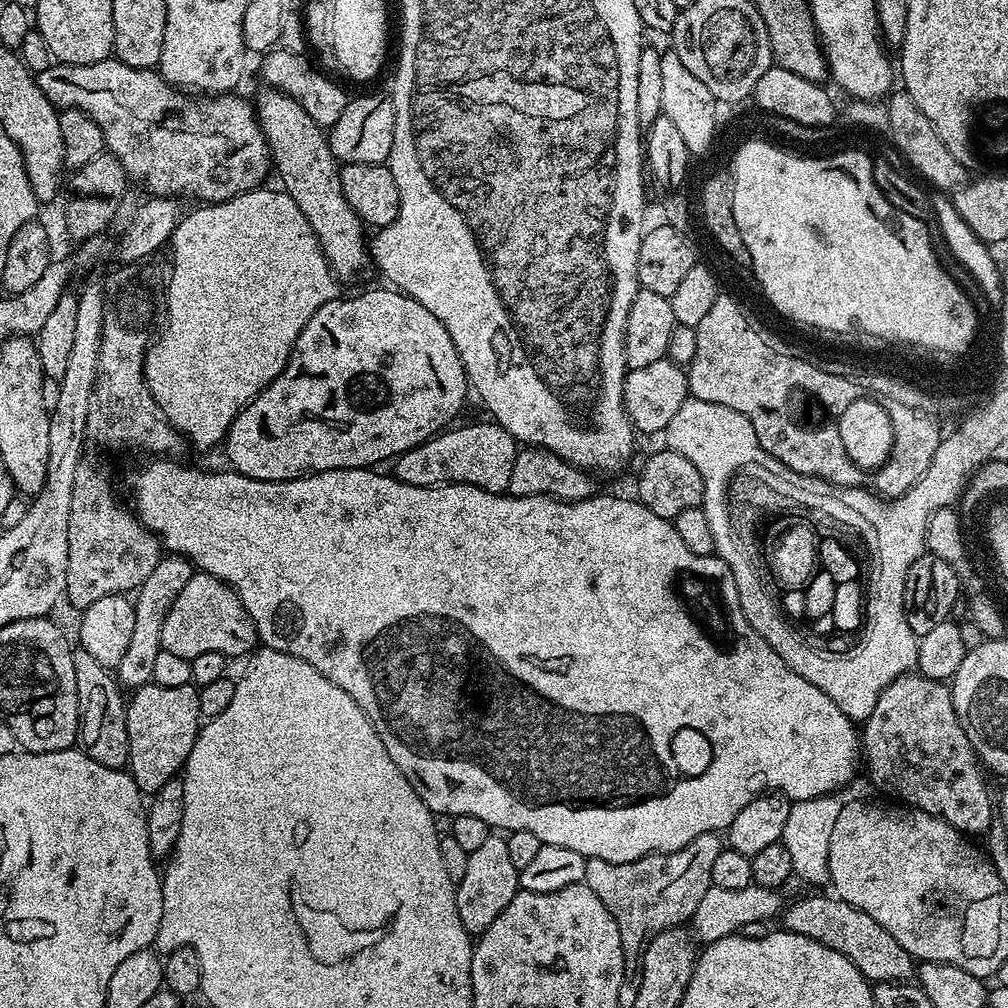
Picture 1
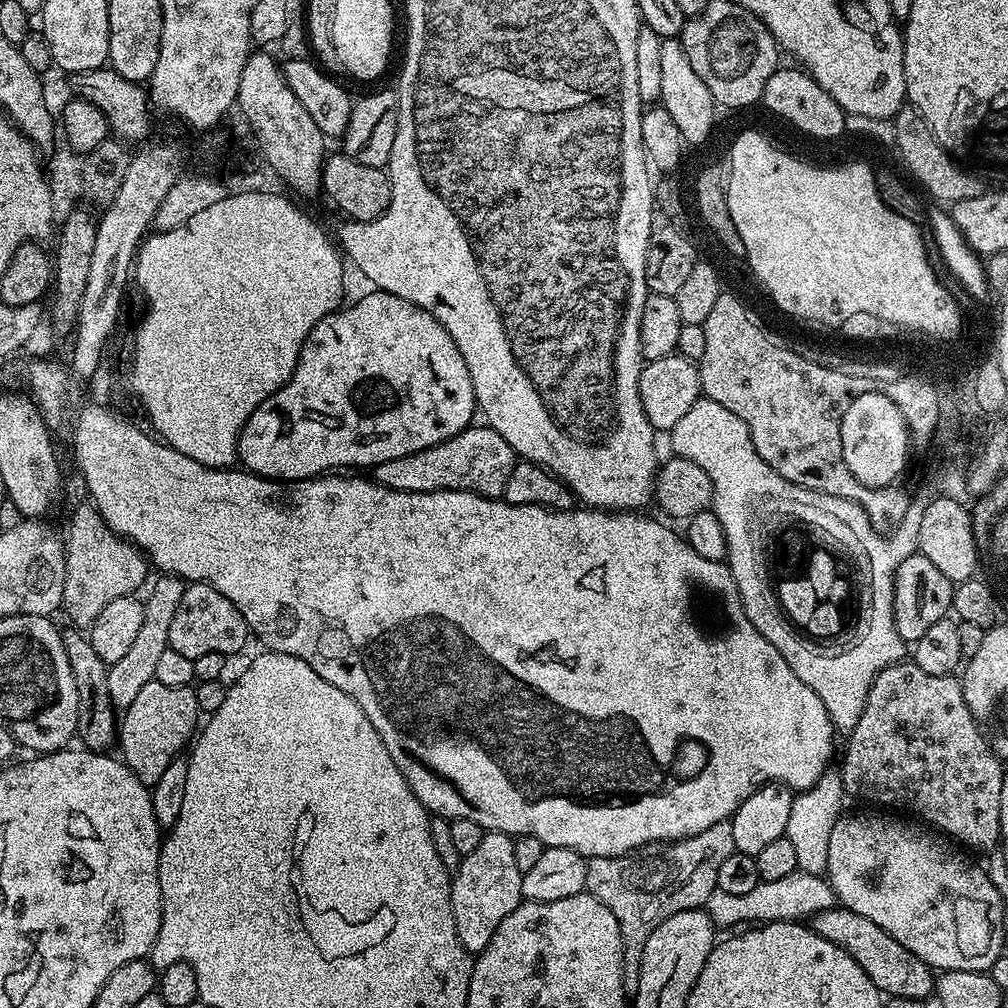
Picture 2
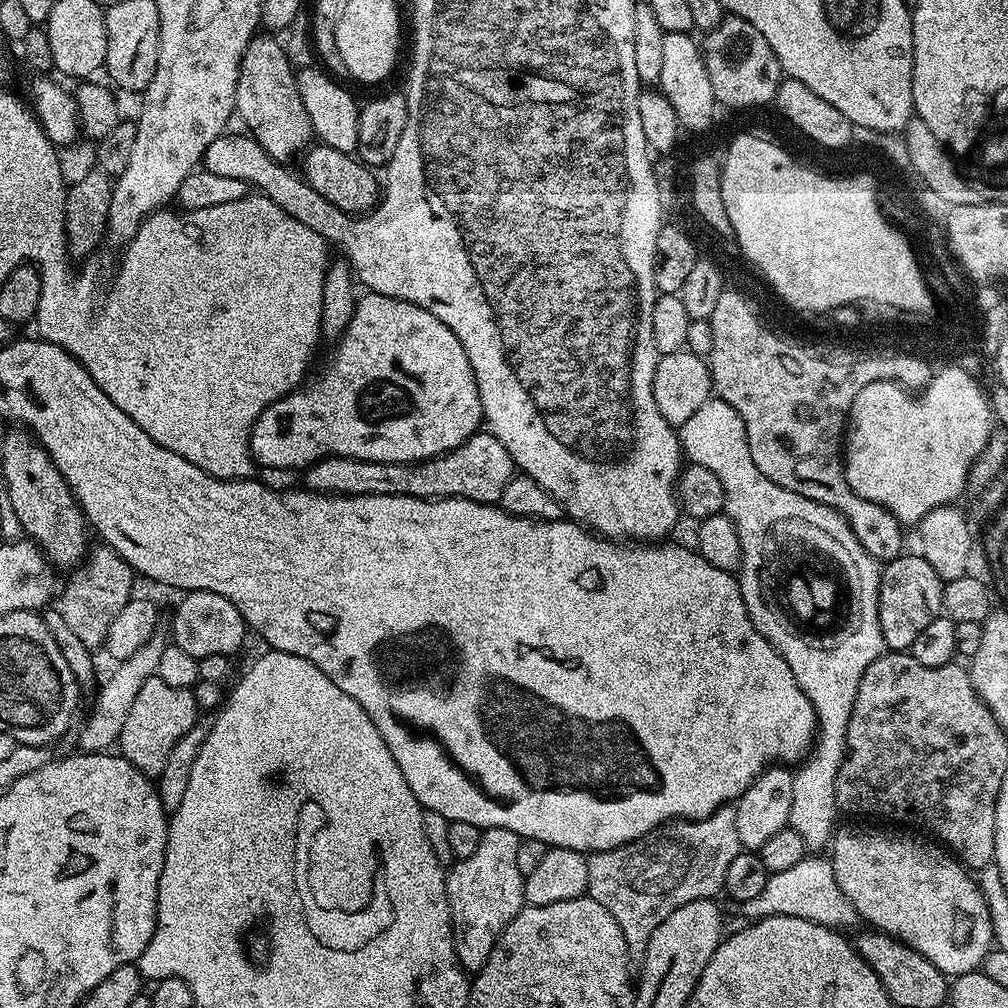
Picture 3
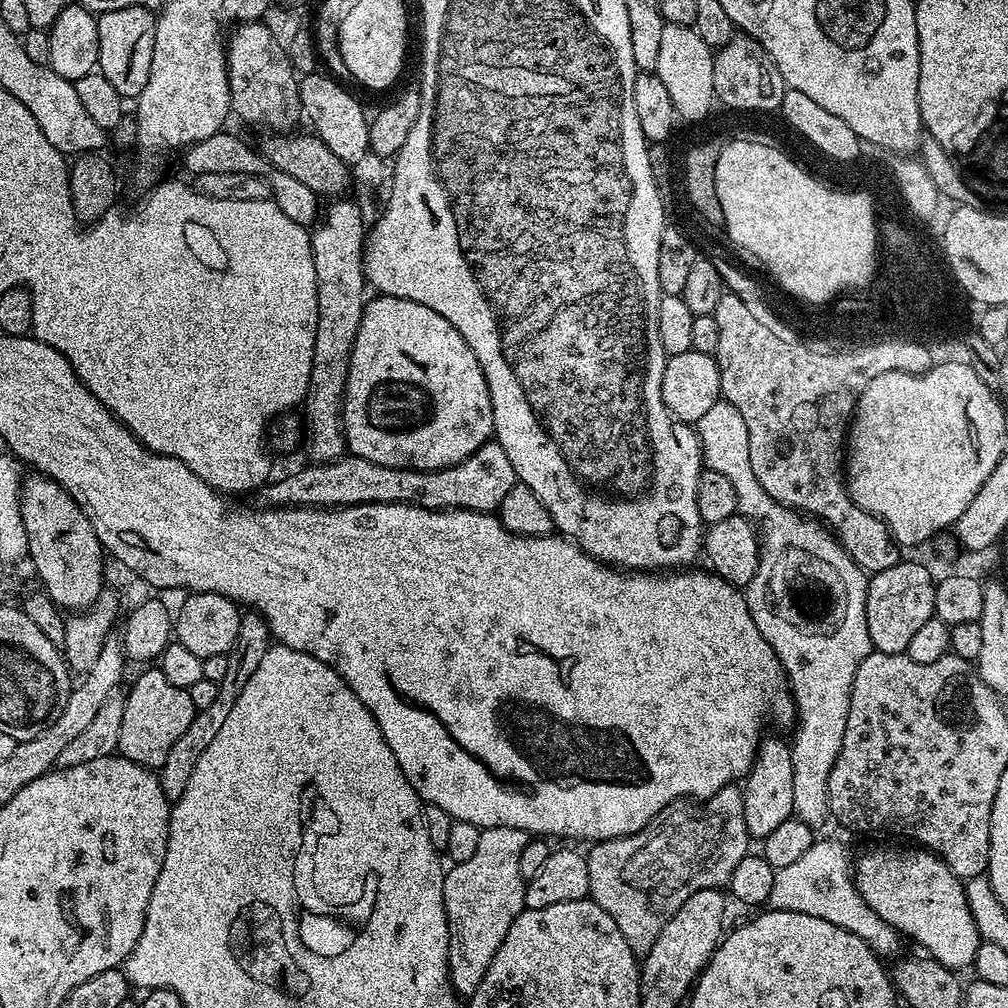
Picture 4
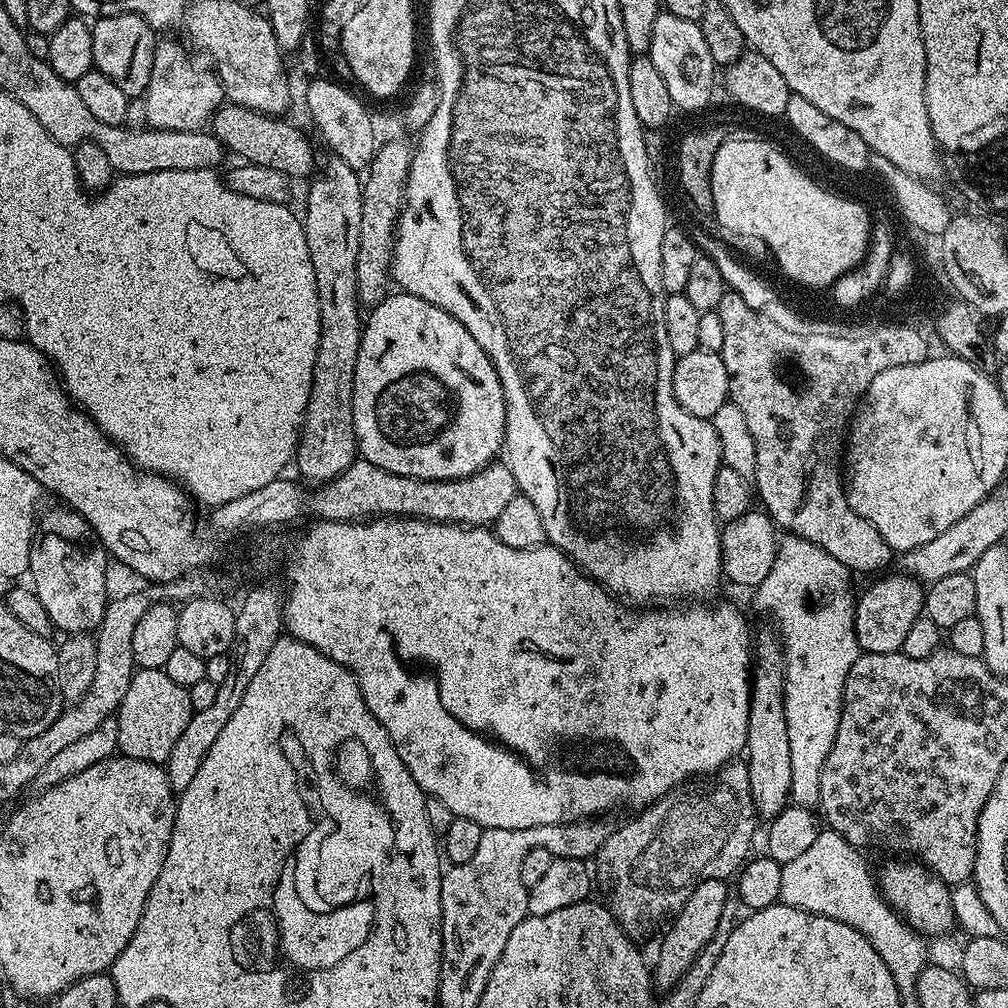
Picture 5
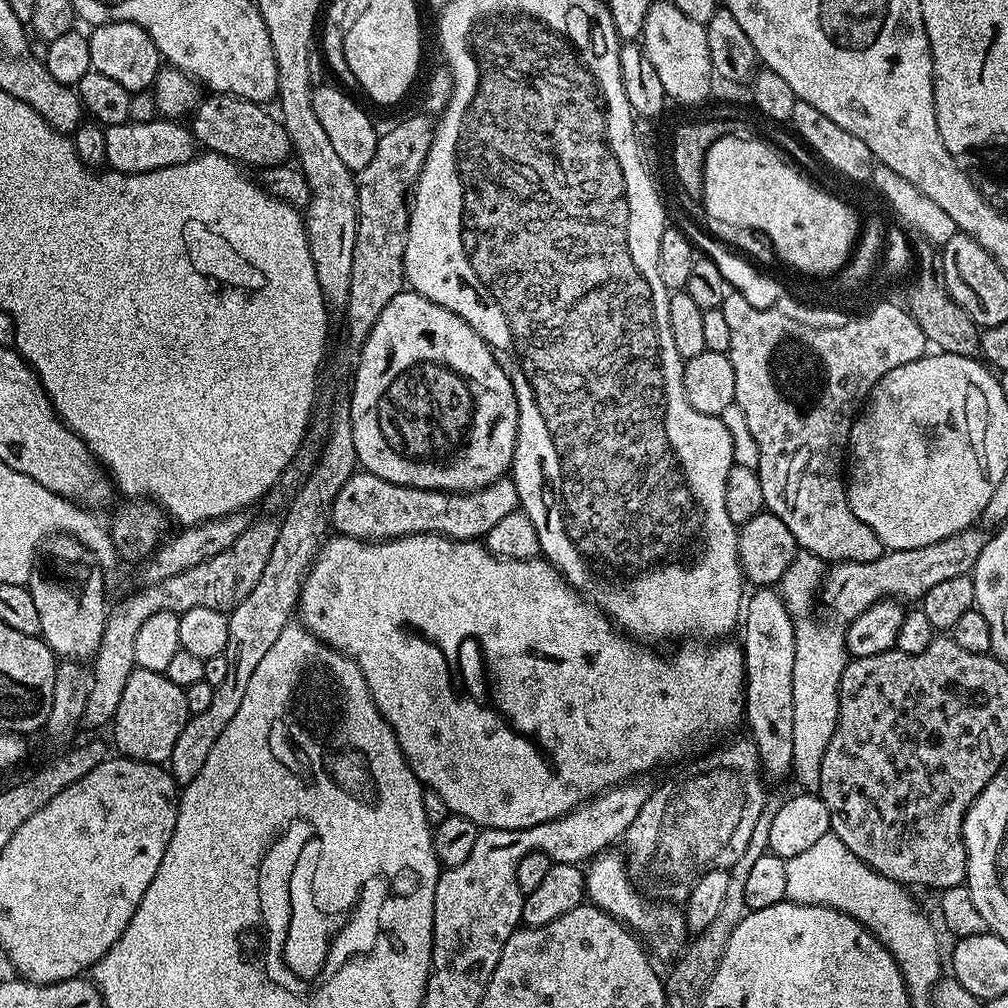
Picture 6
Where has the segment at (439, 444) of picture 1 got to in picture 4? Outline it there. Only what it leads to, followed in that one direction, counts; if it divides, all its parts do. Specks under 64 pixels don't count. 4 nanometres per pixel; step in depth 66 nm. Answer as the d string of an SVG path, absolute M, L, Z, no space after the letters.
M495 442L481 443L480 447L473 448L469 456L464 457L462 462L457 464L449 464L442 466L433 472L426 470L418 470L414 466L397 466L395 464L379 464L378 462L370 462L366 456L353 456L345 454L339 456L336 460L325 460L323 464L305 463L305 468L300 468L297 472L292 472L289 476L284 476L281 480L273 479L271 483L263 489L262 495L265 496L269 505L277 508L287 508L289 506L319 506L322 508L345 508L346 506L354 506L355 504L416 504L419 508L468 508L471 512L491 512L495 513L499 509L502 498L506 498L506 494L518 482L516 479L516 471L514 466L510 466L510 458L506 458L506 450L502 450L502 446Z

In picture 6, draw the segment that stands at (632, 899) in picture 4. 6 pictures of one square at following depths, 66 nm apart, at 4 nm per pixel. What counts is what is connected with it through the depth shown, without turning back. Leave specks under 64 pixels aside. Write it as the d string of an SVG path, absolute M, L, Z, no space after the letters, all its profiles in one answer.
M751 738L736 740L725 748L717 750L713 756L704 756L693 764L688 764L677 776L669 778L665 784L657 783L652 789L646 806L642 806L638 818L630 822L622 837L623 851L626 853L626 871L632 883L645 896L661 902L683 902L690 890L702 878L702 874L719 868L729 870L749 845L750 834L757 825L758 814L762 811L766 789L762 775L760 755Z

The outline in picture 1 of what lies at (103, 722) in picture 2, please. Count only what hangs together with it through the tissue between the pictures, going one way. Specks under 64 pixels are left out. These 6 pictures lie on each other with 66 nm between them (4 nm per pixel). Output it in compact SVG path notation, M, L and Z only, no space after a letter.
M79 646L72 648L72 661L74 662L74 682L78 686L78 698L80 699L80 731L78 733L80 751L85 752L90 758L94 758L94 762L98 762L102 766L127 769L130 758L130 734L126 730L128 710L125 697L120 697L122 688L117 677L109 668L102 666L102 662L97 662Z

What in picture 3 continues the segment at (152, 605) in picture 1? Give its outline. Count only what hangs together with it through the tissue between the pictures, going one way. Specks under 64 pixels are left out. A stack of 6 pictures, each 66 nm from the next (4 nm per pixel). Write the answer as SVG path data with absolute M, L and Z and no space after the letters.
M160 634L152 636L144 643L142 650L130 654L130 658L119 661L115 665L112 677L95 689L96 705L93 706L92 713L89 714L88 721L80 732L80 746L78 746L80 752L108 752L111 744L113 747L119 741L122 726L126 723L130 709L134 707L134 698L138 698L142 686L146 686L146 682L158 670L158 661L162 658L162 650L166 643L165 637L162 636Z

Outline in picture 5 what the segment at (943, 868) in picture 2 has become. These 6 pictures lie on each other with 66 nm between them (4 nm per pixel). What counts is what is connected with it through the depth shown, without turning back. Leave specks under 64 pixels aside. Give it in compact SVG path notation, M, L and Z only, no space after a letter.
M897 859L897 864L888 864L878 872L880 892L888 905L902 917L911 928L925 937L940 936L953 931L956 919L952 909L952 888L935 876L929 868L919 862Z

